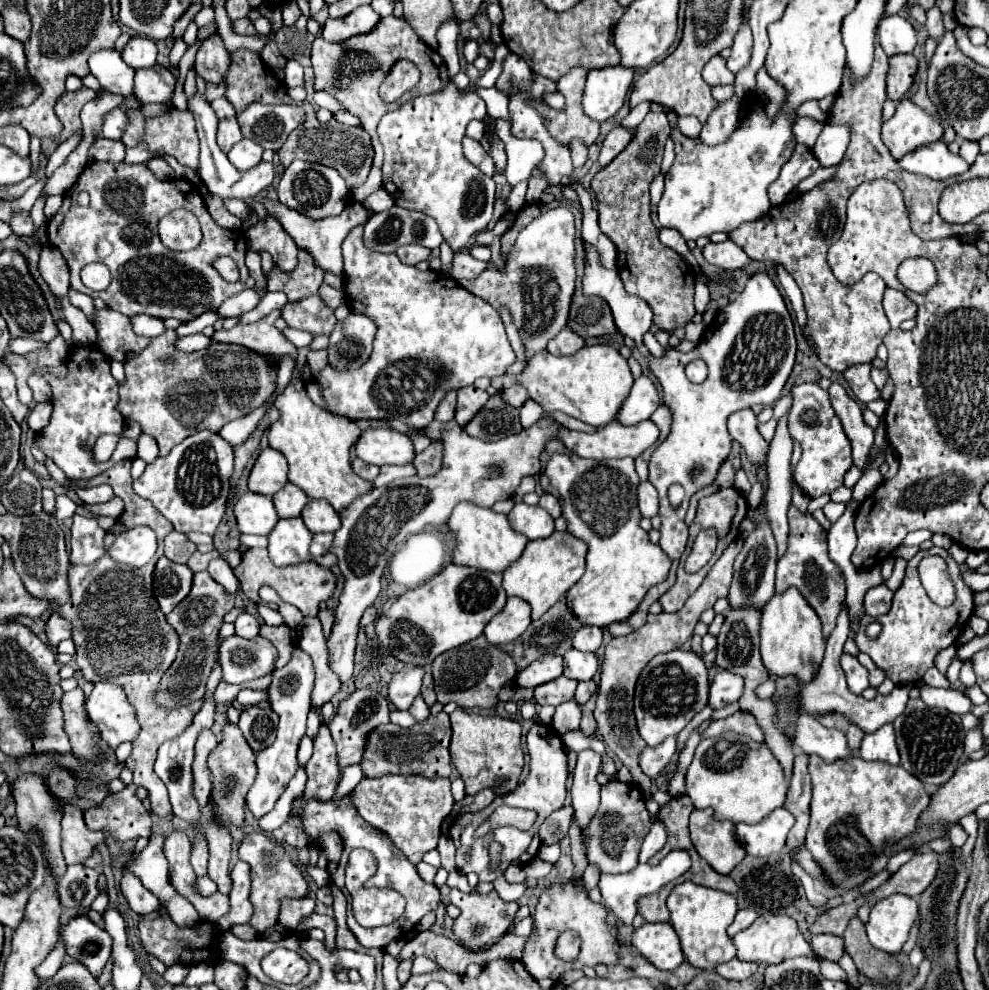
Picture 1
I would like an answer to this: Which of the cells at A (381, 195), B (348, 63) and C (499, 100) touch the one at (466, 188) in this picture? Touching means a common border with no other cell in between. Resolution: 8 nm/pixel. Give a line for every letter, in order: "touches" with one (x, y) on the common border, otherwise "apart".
A: touches (389, 194)
B: touches (401, 105)
C: touches (482, 99)

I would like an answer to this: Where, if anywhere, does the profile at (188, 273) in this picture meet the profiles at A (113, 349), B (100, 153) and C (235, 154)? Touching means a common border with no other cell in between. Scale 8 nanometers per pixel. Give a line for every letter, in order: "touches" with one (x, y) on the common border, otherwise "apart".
A: touches (119, 312)
B: touches (106, 160)
C: apart

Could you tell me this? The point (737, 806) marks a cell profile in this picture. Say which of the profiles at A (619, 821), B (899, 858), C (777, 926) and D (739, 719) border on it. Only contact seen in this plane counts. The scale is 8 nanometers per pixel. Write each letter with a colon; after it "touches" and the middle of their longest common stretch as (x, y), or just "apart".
A: apart
B: apart
C: apart
D: touches (736, 733)

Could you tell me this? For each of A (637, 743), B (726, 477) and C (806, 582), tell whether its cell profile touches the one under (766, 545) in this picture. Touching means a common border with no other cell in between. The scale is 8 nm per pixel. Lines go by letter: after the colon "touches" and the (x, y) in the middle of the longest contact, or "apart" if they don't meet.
A: touches (732, 567)
B: apart
C: touches (774, 574)

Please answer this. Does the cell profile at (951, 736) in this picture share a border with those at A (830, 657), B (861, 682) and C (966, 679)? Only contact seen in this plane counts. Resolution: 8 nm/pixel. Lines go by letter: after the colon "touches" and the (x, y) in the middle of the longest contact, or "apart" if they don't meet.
A: touches (903, 710)
B: apart
C: apart

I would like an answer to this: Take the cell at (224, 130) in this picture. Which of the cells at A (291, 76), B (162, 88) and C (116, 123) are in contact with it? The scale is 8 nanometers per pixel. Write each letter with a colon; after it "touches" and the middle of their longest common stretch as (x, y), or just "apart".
A: apart
B: apart
C: apart

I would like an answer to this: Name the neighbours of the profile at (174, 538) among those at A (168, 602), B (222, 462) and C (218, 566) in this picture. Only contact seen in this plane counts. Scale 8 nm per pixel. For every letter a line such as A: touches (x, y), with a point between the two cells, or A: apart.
A: touches (173, 561)
B: touches (179, 531)
C: apart

